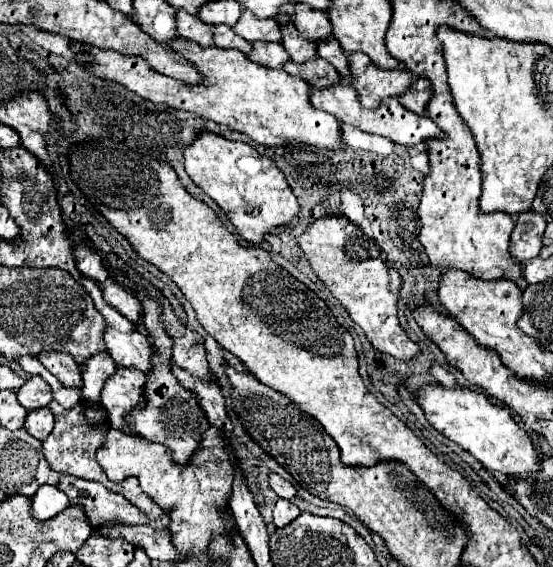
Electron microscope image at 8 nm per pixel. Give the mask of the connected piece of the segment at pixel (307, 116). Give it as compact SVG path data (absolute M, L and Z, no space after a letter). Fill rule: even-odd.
M71 42L71 46L93 54L95 66L91 70L95 72L95 76L119 82L147 100L199 114L217 124L227 124L231 130L247 134L257 144L283 146L295 142L327 150L347 148L341 122L335 116L327 116L325 112L319 112L309 104L309 96L313 90L311 84L305 84L305 80L301 80L299 76L289 76L285 70L269 70L265 66L253 64L243 52L237 52L235 48L215 50L217 46L203 48L195 42L171 44L173 50L195 62L201 72L202 81L199 84L187 84L153 72L153 68L149 68L149 64L145 64L145 58L141 56L123 56L111 50L83 46L77 42ZM221 62L225 62L227 66L219 66Z

